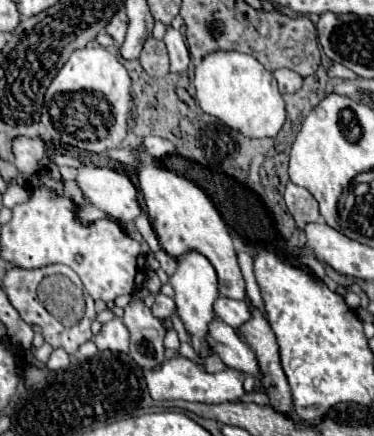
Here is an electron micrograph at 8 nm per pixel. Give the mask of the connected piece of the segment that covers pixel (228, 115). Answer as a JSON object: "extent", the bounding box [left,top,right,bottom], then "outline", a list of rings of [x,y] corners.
{"extent":[195,51,285,137],"outline":[[[213,51],[205,55],[195,67],[195,89],[197,101],[207,115],[223,115],[223,123],[247,137],[275,137],[285,123],[285,101],[277,89],[277,81],[255,57],[239,51]]]}

